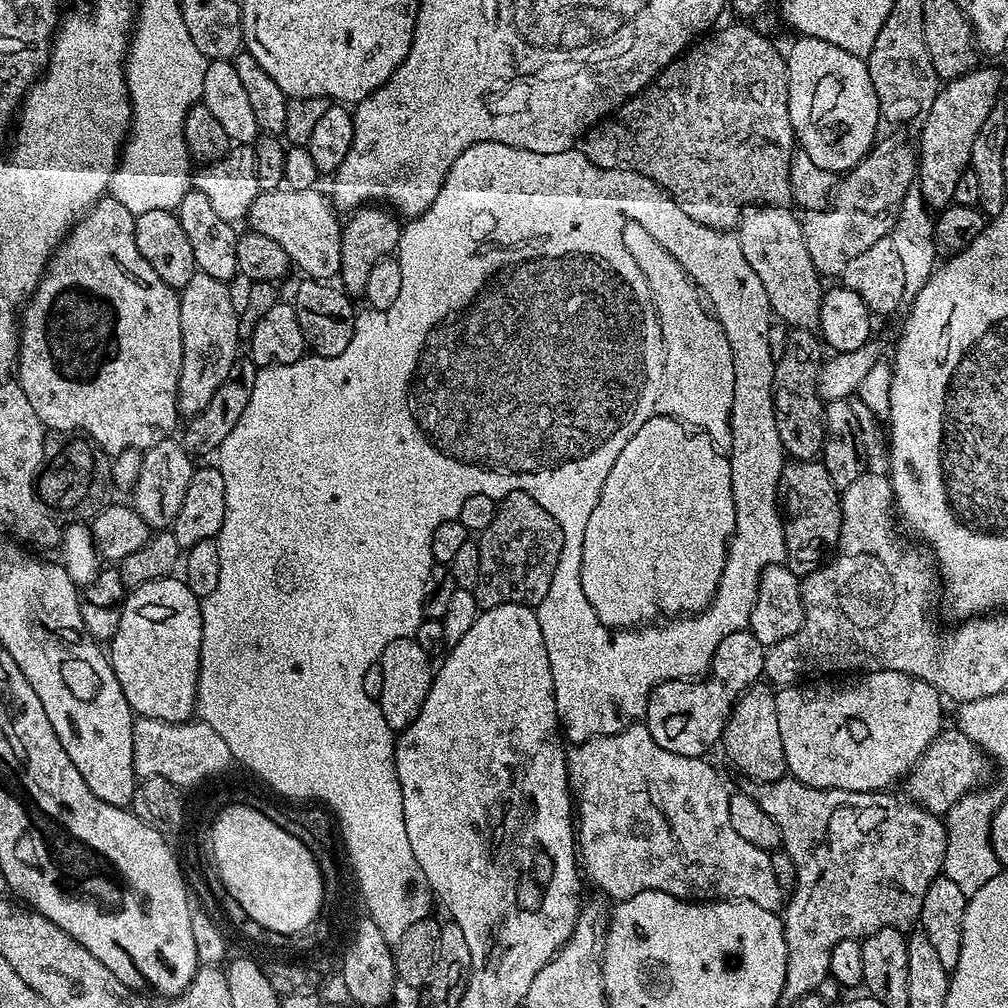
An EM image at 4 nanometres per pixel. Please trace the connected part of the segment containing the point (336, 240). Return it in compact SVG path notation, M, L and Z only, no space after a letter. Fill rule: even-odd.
M281 186L275 188L273 192L261 192L250 206L246 224L248 224L247 227L251 231L258 234L266 234L266 238L274 238L274 242L278 242L282 246L282 250L286 250L289 261L295 267L297 264L304 271L303 275L305 277L328 282L333 278L339 277L340 274L340 263L342 262L342 238L340 237L342 220L336 217L338 212L331 199L325 193L323 196L318 191L313 187L295 192L289 186Z

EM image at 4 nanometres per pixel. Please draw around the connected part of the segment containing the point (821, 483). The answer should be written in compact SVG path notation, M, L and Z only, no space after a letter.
M792 460L785 463L780 479L780 491L783 511L789 517L801 516L800 524L794 525L793 528L791 525L786 532L788 547L786 567L803 578L825 563L826 557L840 543L842 530L840 492L832 485L830 474L823 463L816 460Z

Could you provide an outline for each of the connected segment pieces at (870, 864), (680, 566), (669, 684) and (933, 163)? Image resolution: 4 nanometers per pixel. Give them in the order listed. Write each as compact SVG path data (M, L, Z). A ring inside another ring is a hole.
M791 774L774 782L757 783L755 788L758 806L778 822L783 851L794 862L796 871L794 887L782 909L787 972L781 1001L793 1004L815 993L820 982L828 976L831 951L838 942L863 941L864 937L883 928L908 930L919 921L922 898L926 898L930 882L941 875L944 867L948 829L937 813L928 812L907 798L899 800L888 790L851 792L815 788L798 782Z
M653 414L622 446L618 462L606 474L598 506L586 522L580 571L582 594L594 606L600 621L613 630L647 625L657 619L659 612L665 612L668 618L702 612L716 597L728 557L728 541L735 528L731 459L719 452L708 436L693 434L669 416Z
M748 628L738 630L734 634L726 634L722 642L718 642L718 650L712 659L712 667L703 678L689 678L687 680L663 680L656 685L648 696L648 708L643 719L648 725L650 734L662 750L670 750L670 754L703 757L712 747L721 743L724 727L732 707L739 700L740 695L751 688L764 676L765 645L758 642L758 638Z
M976 66L972 71L947 81L934 98L934 106L925 114L920 128L918 147L918 189L929 209L947 208L954 201L958 178L969 171L970 150L974 150L974 138L982 130L982 122L990 118L990 110L998 107L1000 87L1004 76L996 68Z

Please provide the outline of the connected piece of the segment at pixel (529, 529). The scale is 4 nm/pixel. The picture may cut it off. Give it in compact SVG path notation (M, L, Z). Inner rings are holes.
M511 492L503 497L497 503L494 522L479 533L478 543L480 573L474 591L482 610L503 604L523 604L525 608L535 609L546 598L564 539L558 522L530 494Z

